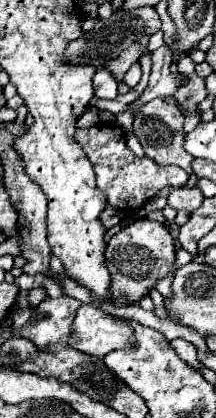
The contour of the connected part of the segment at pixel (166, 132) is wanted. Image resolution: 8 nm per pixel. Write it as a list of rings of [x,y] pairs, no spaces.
[[[152,99],[140,109],[140,115],[134,119],[134,135],[140,139],[146,155],[156,161],[158,165],[178,165],[182,167],[188,175],[192,175],[192,161],[194,157],[186,153],[184,141],[186,141],[186,131],[184,131],[184,115],[178,107],[168,105],[164,99]]]

